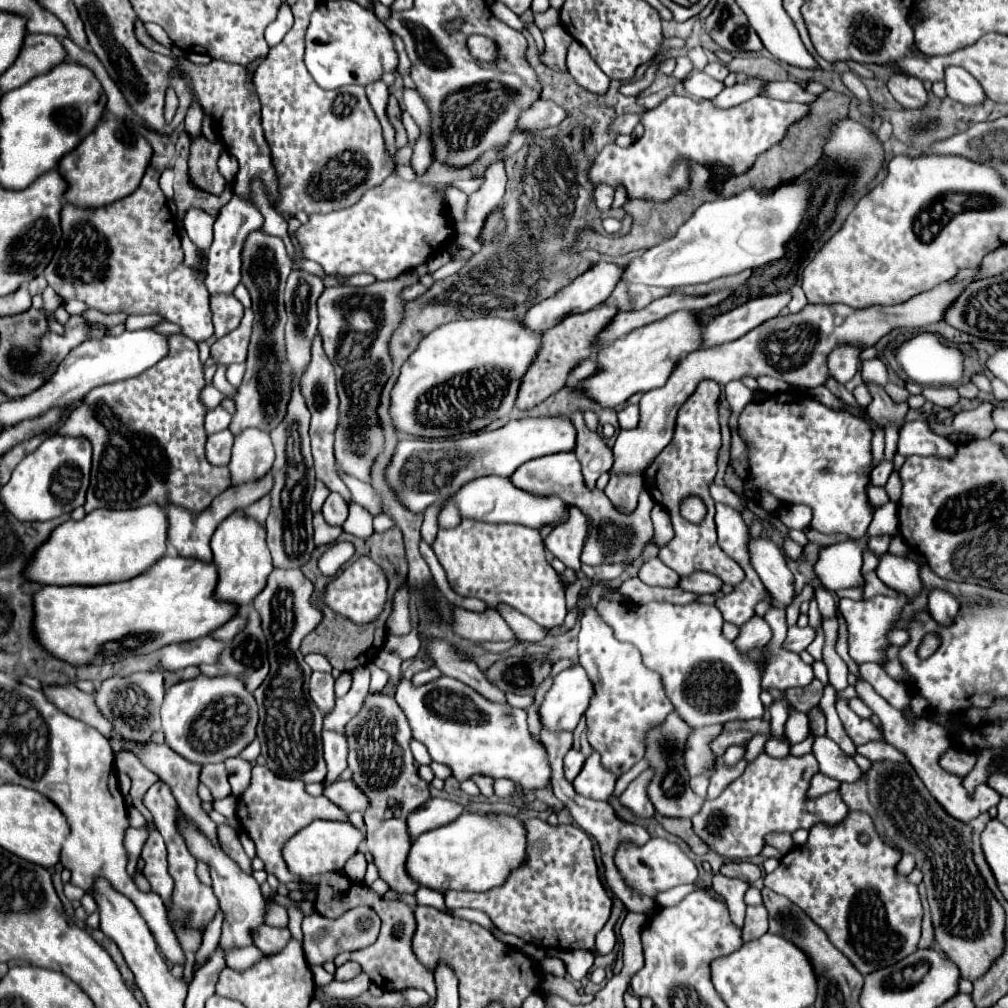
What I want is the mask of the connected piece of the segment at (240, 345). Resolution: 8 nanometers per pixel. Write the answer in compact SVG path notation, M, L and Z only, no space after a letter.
M251 308L245 309L245 316L241 324L229 332L227 336L219 338L211 346L211 356L217 360L217 364L235 364L235 362L245 362L247 358L247 346L251 338L255 313Z

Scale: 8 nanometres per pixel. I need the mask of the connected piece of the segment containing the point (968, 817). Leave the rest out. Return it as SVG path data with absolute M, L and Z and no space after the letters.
M859 680L857 686L855 686L859 698L869 706L873 708L873 714L881 720L881 728L883 728L883 738L885 742L893 744L895 748L899 748L905 758L909 760L909 764L915 768L917 776L923 780L925 788L931 792L931 796L943 806L943 810L957 818L957 820L963 820L965 824L971 822L973 818L977 818L979 814L987 812L991 806L997 806L1001 796L993 790L993 788L987 788L985 784L979 784L975 788L973 794L967 794L967 790L963 788L963 778L961 776L955 776L951 772L945 772L941 766L939 766L939 758L945 754L945 751L951 746L951 739L948 731L940 724L931 722L927 716L919 716L915 720L915 724L911 724L897 708L893 708L889 702L885 702L867 682Z

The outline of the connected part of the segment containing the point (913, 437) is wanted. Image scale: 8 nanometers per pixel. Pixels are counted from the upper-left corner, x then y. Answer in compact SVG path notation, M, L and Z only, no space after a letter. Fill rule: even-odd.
M925 420L905 422L899 430L899 454L901 456L937 456L953 458L957 446L943 436L937 436L929 430Z

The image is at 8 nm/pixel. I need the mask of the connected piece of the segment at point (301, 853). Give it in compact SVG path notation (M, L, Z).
M315 820L311 822L307 828L303 828L301 832L297 832L283 848L283 858L287 862L287 866L307 878L307 876L315 876L321 872L335 872L335 870L343 870L345 862L355 856L361 848L365 840L365 832L357 830L351 822L337 822L337 820Z

